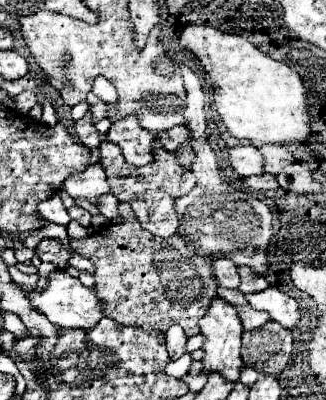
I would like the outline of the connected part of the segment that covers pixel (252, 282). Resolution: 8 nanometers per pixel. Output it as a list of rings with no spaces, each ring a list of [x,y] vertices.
[[[237,266],[239,276],[241,276],[241,286],[239,290],[243,294],[251,294],[251,292],[261,292],[263,288],[269,288],[269,282],[263,276],[257,276],[251,268],[247,266]]]

